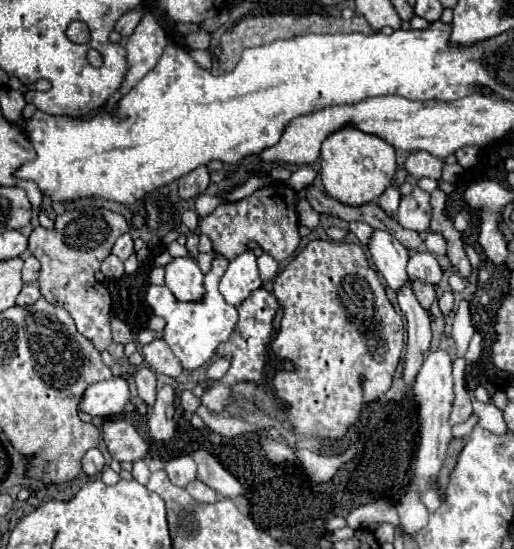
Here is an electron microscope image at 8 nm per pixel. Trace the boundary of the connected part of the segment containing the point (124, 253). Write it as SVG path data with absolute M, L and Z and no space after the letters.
M129 234L119 236L117 242L115 242L115 246L113 246L113 254L115 254L117 258L121 258L121 260L127 260L133 252L135 252L135 250L133 250L133 240L131 240L131 236L129 236Z

